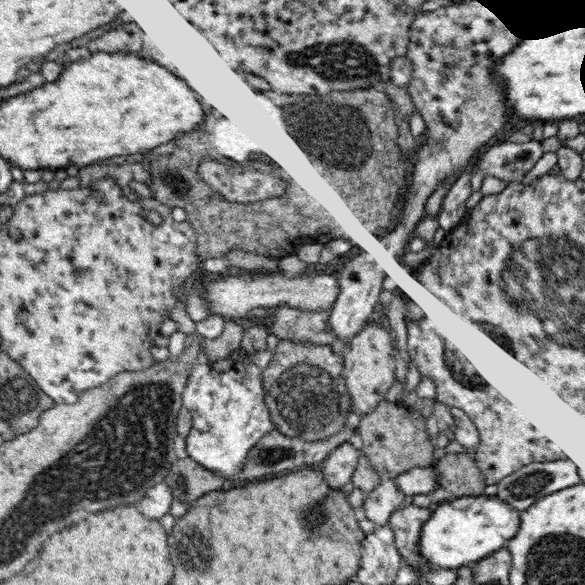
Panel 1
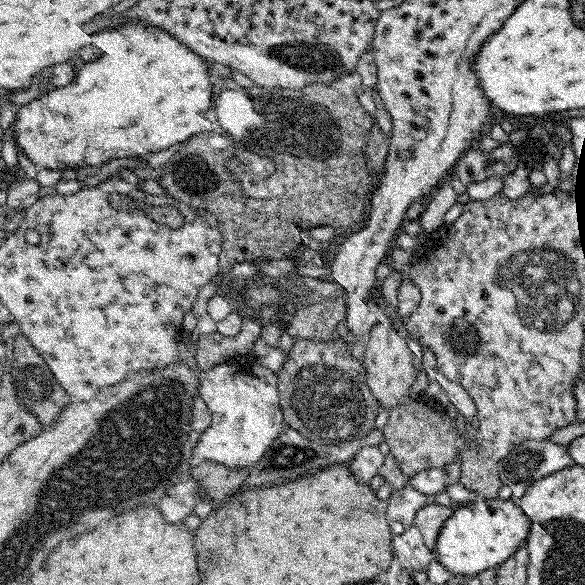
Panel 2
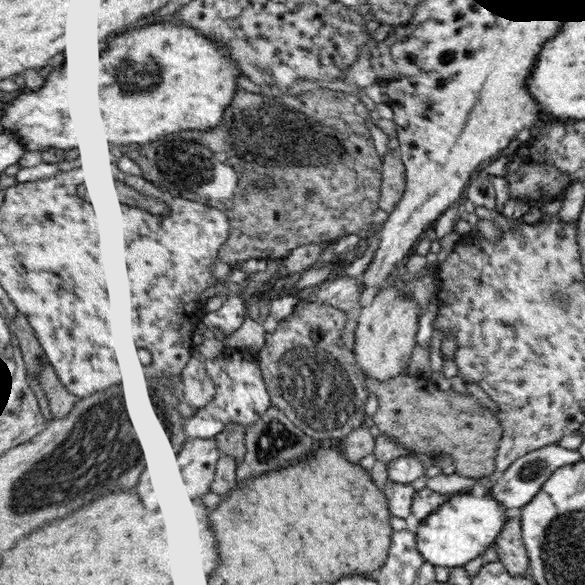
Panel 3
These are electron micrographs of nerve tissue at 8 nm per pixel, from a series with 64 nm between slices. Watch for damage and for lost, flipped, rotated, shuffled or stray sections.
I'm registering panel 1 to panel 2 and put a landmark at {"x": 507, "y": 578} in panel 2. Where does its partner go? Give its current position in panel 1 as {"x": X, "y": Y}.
{"x": 486, "y": 575}

